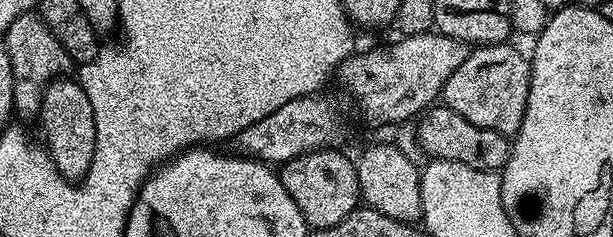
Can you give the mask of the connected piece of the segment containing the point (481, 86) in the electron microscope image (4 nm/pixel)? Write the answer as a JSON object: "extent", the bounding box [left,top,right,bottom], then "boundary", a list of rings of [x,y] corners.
{"extent":[443,43,530,138],"boundary":[[[512,43],[486,44],[477,46],[469,53],[469,57],[447,78],[443,89],[444,107],[455,110],[455,114],[463,114],[467,122],[471,122],[480,128],[502,132],[510,138],[517,135],[519,126],[523,122],[523,114],[527,106],[527,94],[529,93],[529,65],[530,61],[517,48],[512,48]]]}

